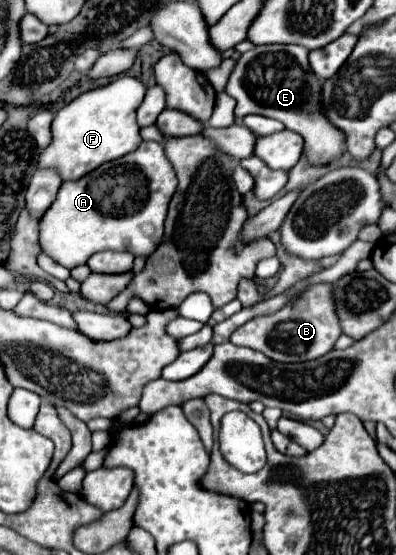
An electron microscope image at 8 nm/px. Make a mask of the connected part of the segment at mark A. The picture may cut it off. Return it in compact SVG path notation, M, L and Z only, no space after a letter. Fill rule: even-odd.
M142 142L134 152L106 162L100 168L92 170L88 176L76 182L64 182L58 190L56 200L48 208L48 212L40 220L40 248L44 254L54 256L54 260L66 268L76 268L86 264L86 260L104 250L112 252L130 252L132 256L150 256L164 234L164 218L168 212L168 204L172 194L176 192L178 180L172 164L168 162L162 144L158 142Z

